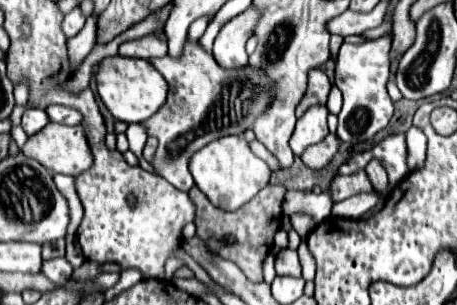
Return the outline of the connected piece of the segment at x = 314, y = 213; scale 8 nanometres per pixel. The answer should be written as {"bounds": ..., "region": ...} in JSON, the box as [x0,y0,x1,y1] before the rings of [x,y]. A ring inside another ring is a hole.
{"bounds":[282,191,333,224],"region":[[[287,191],[282,202],[282,215],[307,214],[315,224],[321,224],[325,218],[329,218],[333,202],[329,200],[329,194],[316,194],[306,191]]]}

